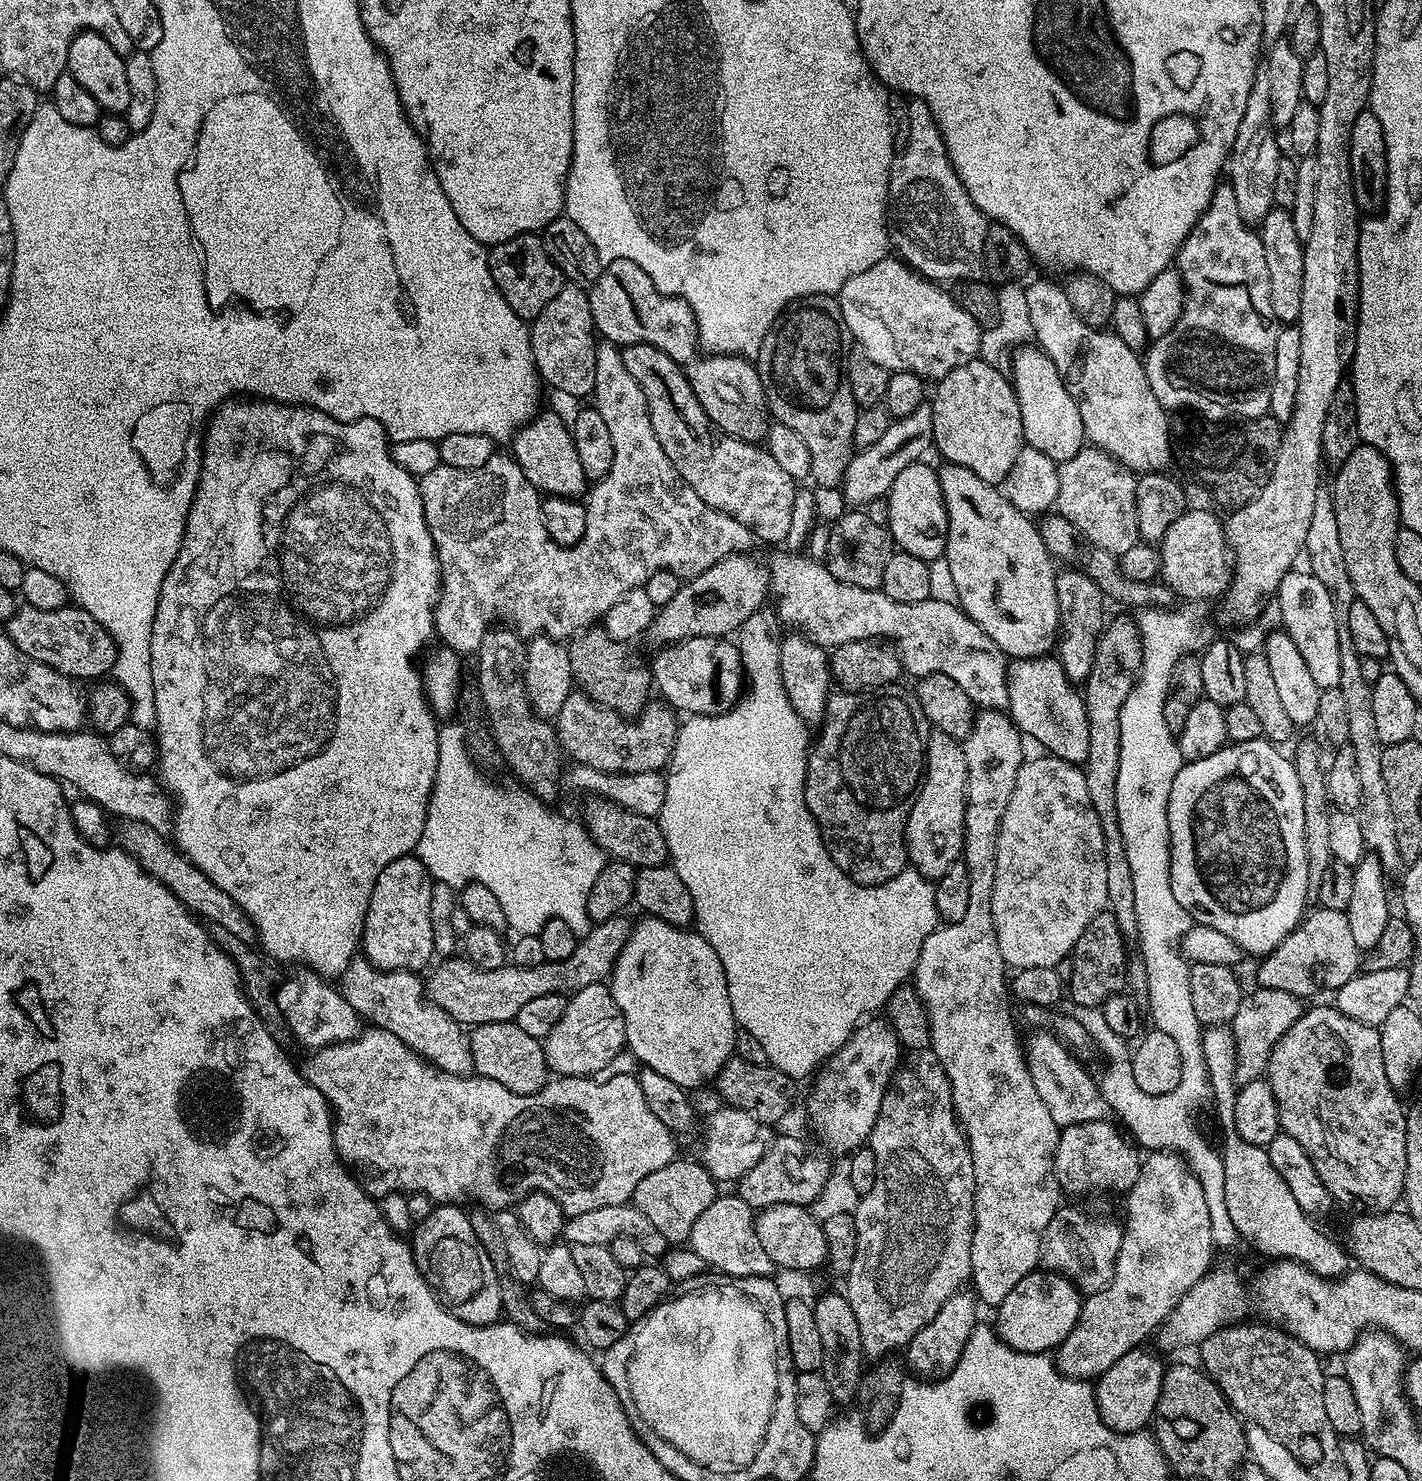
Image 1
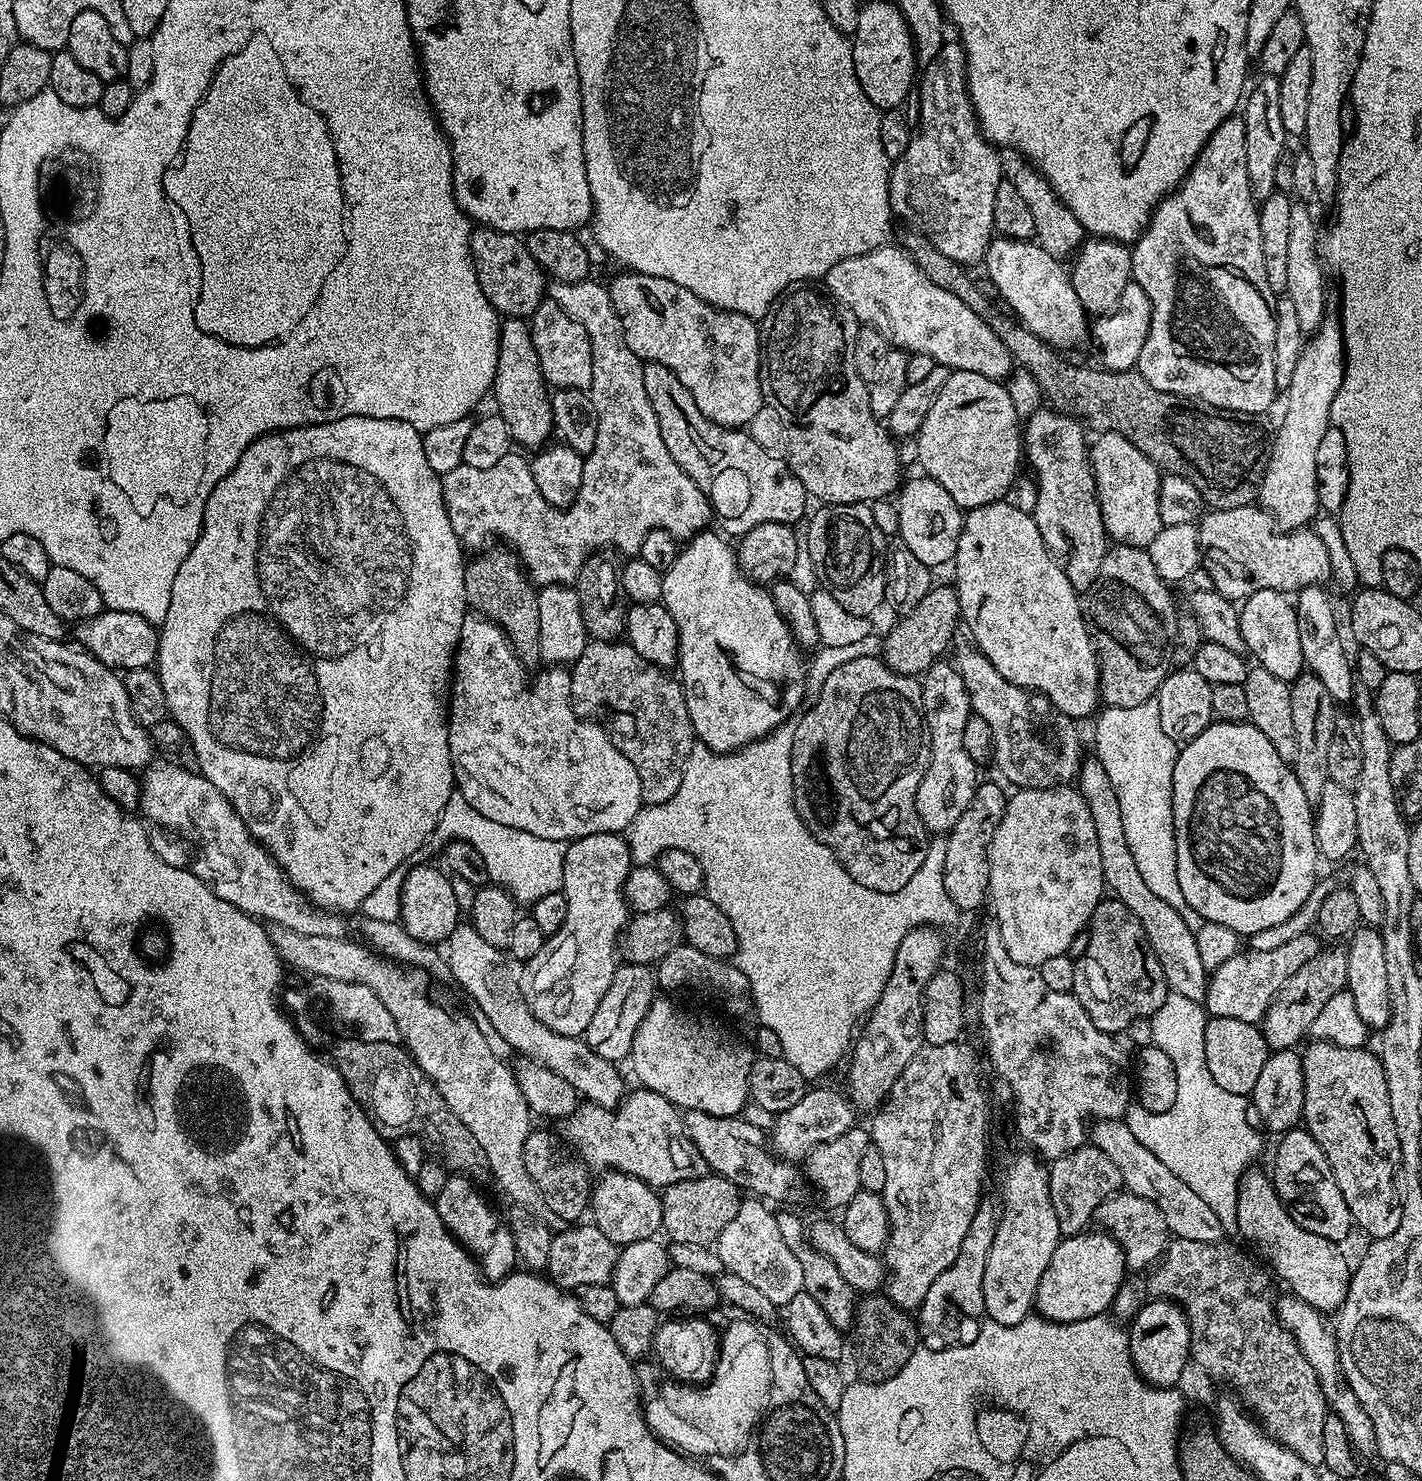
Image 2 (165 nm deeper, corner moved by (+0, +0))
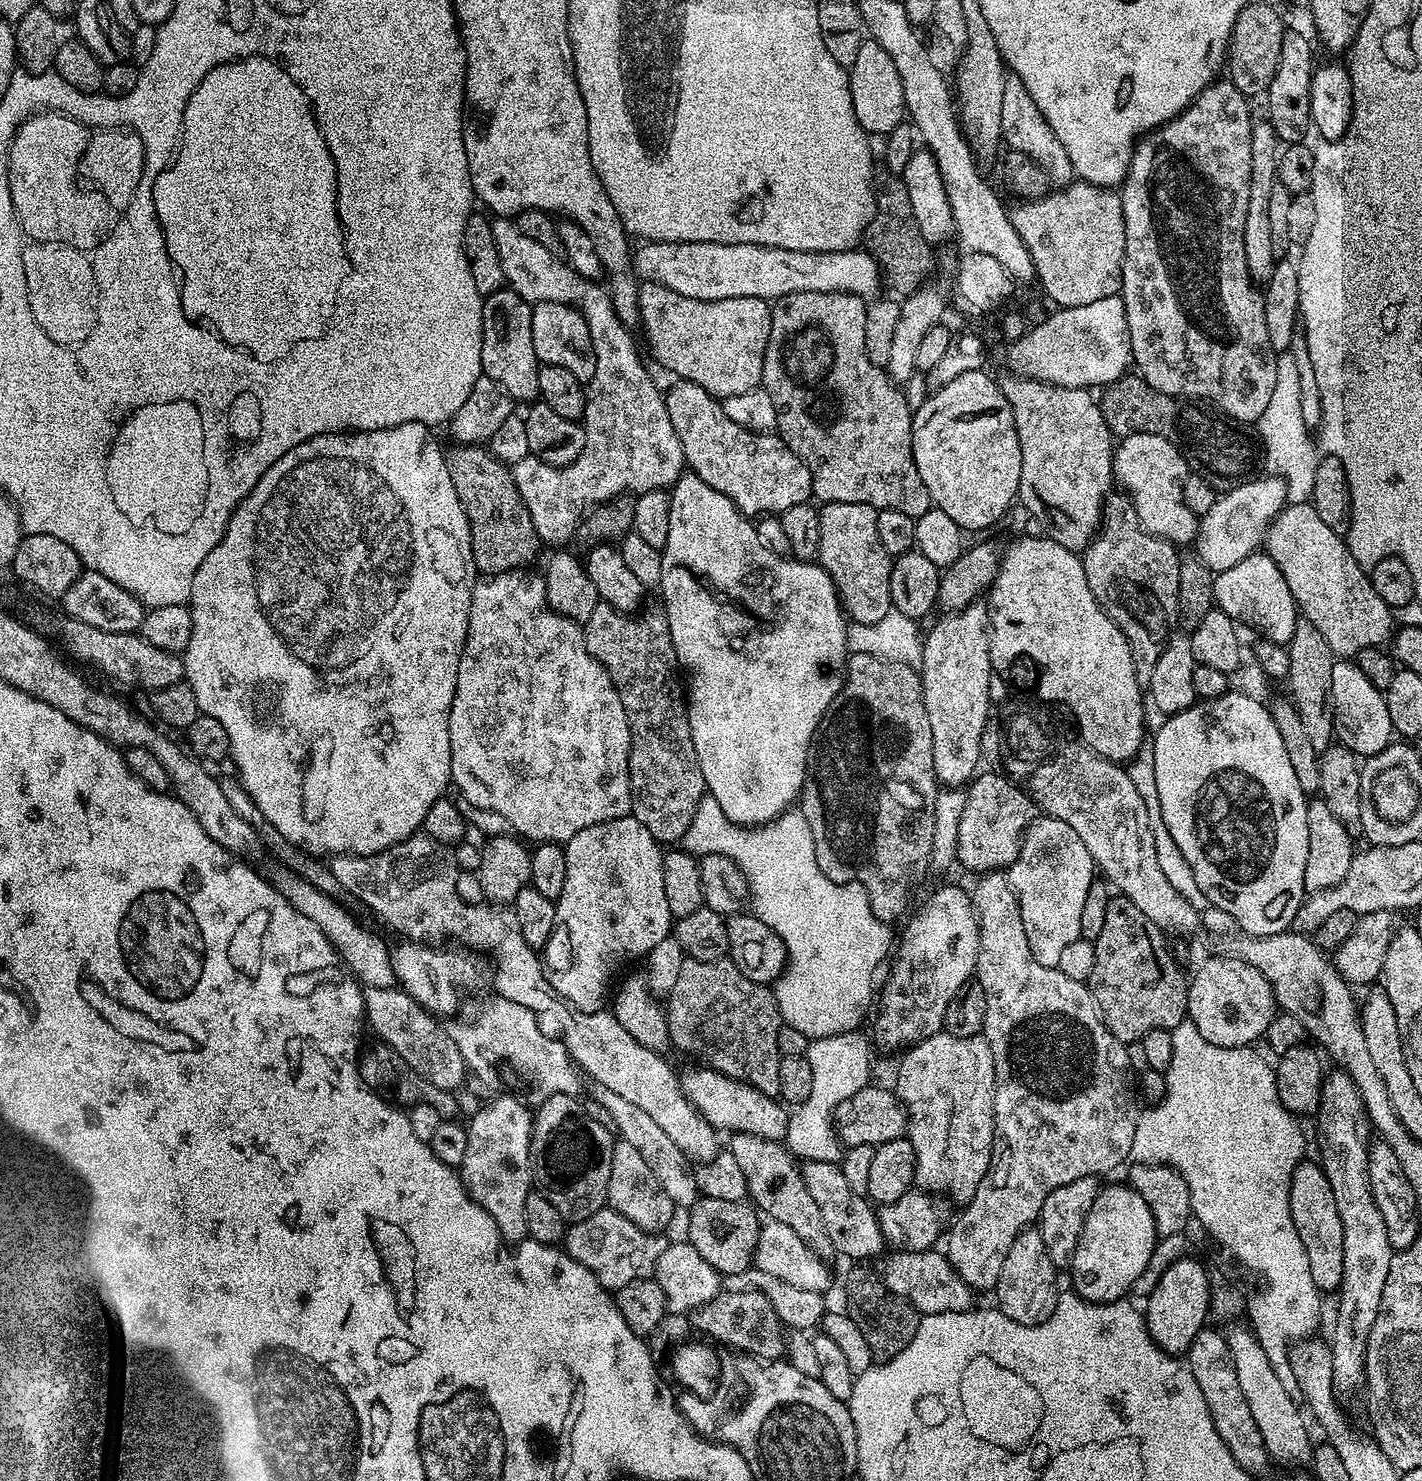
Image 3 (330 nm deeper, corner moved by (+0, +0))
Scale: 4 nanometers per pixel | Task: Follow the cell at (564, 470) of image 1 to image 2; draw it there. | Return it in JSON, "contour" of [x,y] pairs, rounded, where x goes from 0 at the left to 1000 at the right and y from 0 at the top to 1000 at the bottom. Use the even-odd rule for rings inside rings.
{"contour":[[[357,215],[352,219],[352,233],[350,234],[350,247],[349,255],[346,259],[345,267],[349,267],[350,280],[359,288],[359,293],[364,300],[368,302],[379,303],[389,296],[388,288],[388,268],[387,260],[383,257],[383,253],[378,244],[378,236],[376,236],[374,223],[372,217],[368,215]]]}

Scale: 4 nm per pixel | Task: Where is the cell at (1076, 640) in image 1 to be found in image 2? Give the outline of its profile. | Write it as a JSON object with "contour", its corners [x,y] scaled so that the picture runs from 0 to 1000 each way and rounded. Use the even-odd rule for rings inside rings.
{"contour":[[[742,277],[736,278],[729,278],[724,284],[722,282],[719,289],[719,305],[722,313],[724,311],[726,317],[729,318],[729,343],[727,342],[729,354],[738,374],[744,379],[750,390],[752,390],[757,398],[764,398],[768,396],[769,390],[772,390],[772,385],[775,385],[775,379],[781,369],[781,363],[771,336],[768,313],[765,311],[767,297],[766,295],[762,295],[763,287],[756,281],[750,281]]]}

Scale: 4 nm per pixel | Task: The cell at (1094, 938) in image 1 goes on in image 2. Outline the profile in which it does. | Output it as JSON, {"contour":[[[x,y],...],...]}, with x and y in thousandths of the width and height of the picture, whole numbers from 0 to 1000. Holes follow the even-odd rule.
{"contour":[[[777,606],[774,608],[764,627],[764,631],[765,633],[764,644],[761,644],[761,647],[755,649],[755,666],[753,670],[758,674],[758,677],[761,677],[761,682],[767,685],[767,690],[769,690],[772,695],[780,698],[793,698],[797,690],[809,687],[817,679],[817,677],[820,677],[823,668],[818,659],[815,647],[809,640],[803,623],[792,613],[789,608],[784,606]]]}

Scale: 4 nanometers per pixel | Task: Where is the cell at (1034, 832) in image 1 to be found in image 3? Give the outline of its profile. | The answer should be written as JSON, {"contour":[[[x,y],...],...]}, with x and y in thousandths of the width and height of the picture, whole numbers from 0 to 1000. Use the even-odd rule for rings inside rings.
{"contour":[[[735,550],[729,550],[719,563],[717,573],[714,575],[714,581],[710,583],[707,591],[710,598],[714,602],[719,621],[719,628],[722,629],[722,636],[724,636],[726,646],[733,652],[743,653],[747,641],[752,639],[752,636],[759,634],[761,624],[761,609],[764,609],[764,603],[767,602],[769,594],[771,594],[772,587],[764,574],[763,569],[758,566],[750,556],[744,552]]]}

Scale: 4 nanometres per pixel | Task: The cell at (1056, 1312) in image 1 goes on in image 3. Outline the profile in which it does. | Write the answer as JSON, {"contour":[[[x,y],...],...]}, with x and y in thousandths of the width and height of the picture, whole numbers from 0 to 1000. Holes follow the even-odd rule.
{"contour":[[[790,798],[774,801],[772,809],[769,809],[769,814],[767,814],[767,820],[764,820],[758,841],[754,847],[753,872],[770,880],[791,877],[796,872],[797,866],[800,866],[800,860],[806,858],[814,839],[812,820],[809,820],[809,814],[806,814],[803,806]]]}

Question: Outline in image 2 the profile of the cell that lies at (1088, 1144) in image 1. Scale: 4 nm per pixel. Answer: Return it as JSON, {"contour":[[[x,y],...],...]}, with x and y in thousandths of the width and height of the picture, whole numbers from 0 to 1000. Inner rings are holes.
{"contour":[[[765,771],[739,784],[737,800],[738,812],[741,812],[741,820],[744,822],[746,835],[757,835],[759,832],[763,831],[767,827],[765,826],[769,826],[775,812],[778,812],[778,809],[785,807],[790,802],[786,787],[783,787],[783,785],[781,785],[781,782],[778,782],[775,777],[769,775]]]}

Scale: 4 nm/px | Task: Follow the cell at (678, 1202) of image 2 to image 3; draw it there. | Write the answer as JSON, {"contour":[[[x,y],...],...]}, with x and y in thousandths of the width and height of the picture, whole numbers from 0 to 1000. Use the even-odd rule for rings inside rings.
{"contour":[[[496,808],[490,810],[483,821],[483,839],[487,840],[488,844],[491,844],[491,847],[494,847],[494,849],[496,849],[496,852],[499,852],[507,862],[522,860],[530,856],[536,824],[528,812],[522,810],[511,812],[508,809]]]}

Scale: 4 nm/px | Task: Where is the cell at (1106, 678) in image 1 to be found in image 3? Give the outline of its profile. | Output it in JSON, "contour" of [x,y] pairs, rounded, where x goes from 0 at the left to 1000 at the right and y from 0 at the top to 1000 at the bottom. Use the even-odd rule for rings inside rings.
{"contour":[[[785,331],[777,337],[774,356],[761,373],[767,401],[769,401],[786,425],[792,428],[802,463],[807,463],[812,447],[814,447],[828,419],[830,410],[827,402],[831,375],[827,373],[829,373],[828,368],[809,361],[802,354],[796,337]]]}

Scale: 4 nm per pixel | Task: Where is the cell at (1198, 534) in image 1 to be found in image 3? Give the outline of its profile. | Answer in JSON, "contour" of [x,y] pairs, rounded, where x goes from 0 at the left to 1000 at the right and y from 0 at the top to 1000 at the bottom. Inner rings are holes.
{"contour":[[[923,340],[904,342],[897,348],[896,352],[892,354],[887,367],[892,377],[898,381],[902,390],[906,394],[907,401],[911,405],[914,415],[921,419],[924,425],[930,428],[930,431],[932,431],[937,444],[952,444],[959,437],[973,436],[978,433],[980,429],[980,411],[977,411],[975,406],[972,406],[972,404],[969,404],[964,388],[960,384],[955,382],[955,379],[952,379],[952,374],[949,374],[947,364],[938,361],[938,358],[935,358],[935,355],[932,355],[930,350],[927,350],[927,344],[924,344]]]}

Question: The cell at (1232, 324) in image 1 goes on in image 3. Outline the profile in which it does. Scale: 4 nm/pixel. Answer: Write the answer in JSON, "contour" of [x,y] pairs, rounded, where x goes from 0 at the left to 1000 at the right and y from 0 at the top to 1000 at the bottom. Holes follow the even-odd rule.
{"contour":[[[856,53],[851,58],[848,58],[848,61],[845,61],[845,63],[842,63],[842,66],[838,68],[835,74],[829,76],[816,86],[811,86],[809,89],[800,94],[793,118],[790,120],[790,125],[787,128],[792,155],[787,199],[790,201],[792,207],[795,245],[805,257],[817,266],[840,269],[854,274],[861,280],[867,281],[868,284],[883,285],[892,273],[895,265],[899,238],[893,234],[893,228],[890,226],[889,201],[887,195],[880,191],[879,182],[876,182],[876,166],[873,163],[876,155],[876,136],[879,136],[879,90],[882,83],[882,78],[878,74],[878,70],[878,65],[875,65],[873,61],[871,61],[871,58],[868,58],[866,54]]]}

